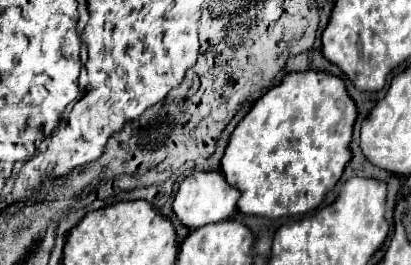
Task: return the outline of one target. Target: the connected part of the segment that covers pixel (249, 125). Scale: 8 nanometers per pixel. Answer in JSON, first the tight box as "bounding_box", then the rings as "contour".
{"bounding_box":[220,70,356,218],"contour":[[[314,70],[286,74],[284,80],[278,86],[272,86],[240,120],[220,160],[220,170],[226,182],[240,192],[238,210],[248,216],[264,218],[300,216],[316,210],[350,162],[348,144],[356,116],[356,106],[340,78]]]}

